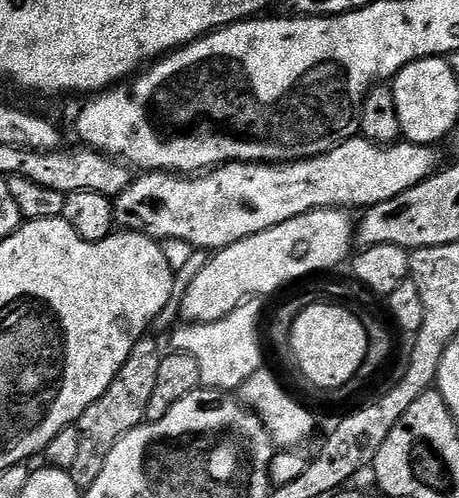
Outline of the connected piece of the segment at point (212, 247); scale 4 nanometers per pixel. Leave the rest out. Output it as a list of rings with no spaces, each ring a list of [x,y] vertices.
[[[349,137],[343,143],[337,143],[335,147],[331,147],[330,150],[325,151],[323,155],[313,155],[310,159],[298,159],[295,163],[224,163],[221,167],[214,167],[203,173],[193,174],[191,177],[171,171],[150,171],[133,178],[132,182],[128,184],[128,188],[120,195],[115,196],[114,223],[117,228],[125,231],[138,231],[141,235],[148,235],[151,239],[157,241],[177,239],[178,241],[186,241],[194,249],[200,250],[201,247],[202,250],[208,251],[207,253],[215,253],[221,251],[224,247],[229,247],[238,241],[242,241],[246,237],[254,237],[266,229],[274,229],[274,225],[282,225],[282,221],[290,221],[294,217],[304,215],[308,211],[353,209],[352,207],[367,209],[378,205],[382,201],[390,201],[390,197],[398,197],[398,193],[402,193],[406,189],[418,185],[423,179],[428,179],[441,170],[440,149],[439,146],[427,143],[397,141],[391,145],[381,145],[372,143],[363,137]]]

